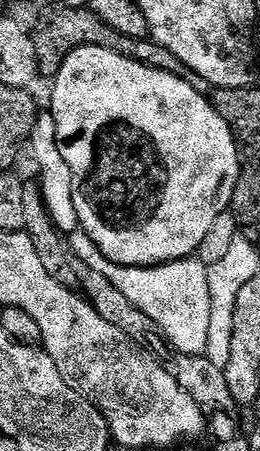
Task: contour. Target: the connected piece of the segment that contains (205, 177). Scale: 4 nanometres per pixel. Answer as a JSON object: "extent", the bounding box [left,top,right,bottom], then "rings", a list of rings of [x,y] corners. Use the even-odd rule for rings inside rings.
{"extent":[48,48,238,268],"rings":[[[81,48],[72,54],[68,54],[68,58],[64,62],[64,66],[60,66],[58,75],[53,77],[54,93],[50,96],[50,108],[48,114],[56,122],[56,134],[58,135],[58,145],[60,146],[60,154],[64,154],[64,162],[68,162],[68,170],[72,170],[72,202],[76,202],[76,214],[78,215],[78,223],[81,231],[88,234],[88,238],[92,238],[92,242],[96,242],[96,246],[100,246],[100,250],[109,260],[117,264],[123,264],[129,268],[155,268],[157,264],[171,264],[173,260],[185,260],[193,257],[198,251],[200,242],[204,242],[208,229],[212,227],[212,222],[216,222],[216,218],[221,212],[227,211],[231,207],[234,199],[234,191],[236,190],[236,182],[238,181],[238,143],[234,141],[232,130],[228,126],[228,122],[224,122],[224,118],[220,118],[220,114],[216,114],[216,110],[210,104],[207,97],[199,94],[188,81],[183,80],[180,76],[173,76],[167,72],[161,72],[155,68],[144,66],[135,60],[124,58],[120,54],[116,54],[112,50],[104,50],[103,48]]]}

